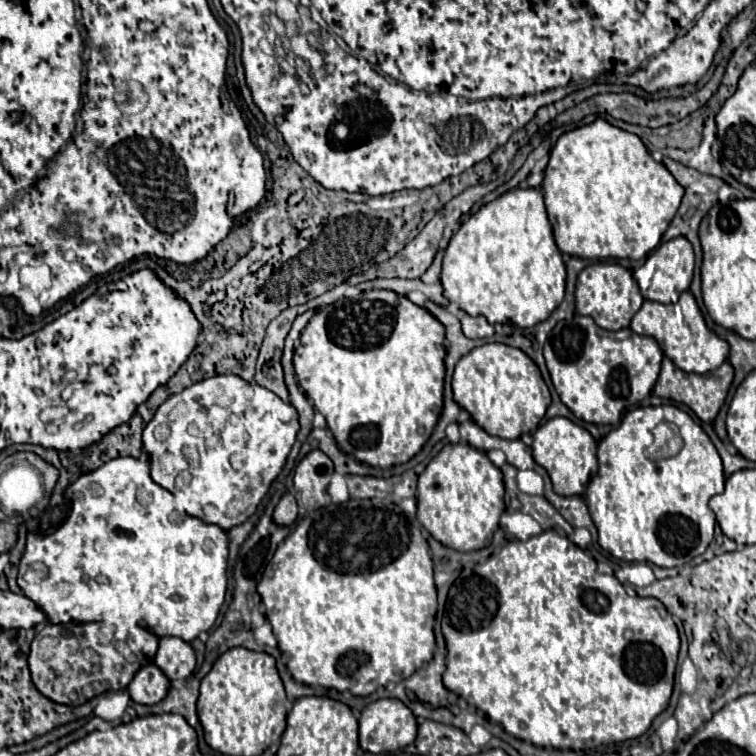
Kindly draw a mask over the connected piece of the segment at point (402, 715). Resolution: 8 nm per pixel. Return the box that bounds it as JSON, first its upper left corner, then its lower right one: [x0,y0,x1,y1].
[360,699,418,755]

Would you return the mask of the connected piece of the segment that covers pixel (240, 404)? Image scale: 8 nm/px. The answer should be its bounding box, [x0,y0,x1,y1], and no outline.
[142,375,300,531]

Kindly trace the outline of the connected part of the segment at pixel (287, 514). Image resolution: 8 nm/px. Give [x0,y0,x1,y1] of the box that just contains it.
[272,493,298,527]

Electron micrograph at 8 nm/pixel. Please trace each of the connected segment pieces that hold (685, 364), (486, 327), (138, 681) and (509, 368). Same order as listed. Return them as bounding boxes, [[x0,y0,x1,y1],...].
[[630,293,730,373],[462,315,494,339],[128,663,170,705],[452,343,550,439]]

